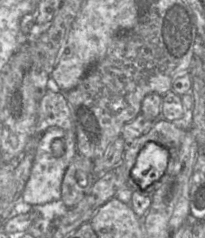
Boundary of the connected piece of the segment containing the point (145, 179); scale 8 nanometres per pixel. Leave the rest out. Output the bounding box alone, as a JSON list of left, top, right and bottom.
[131,142,170,189]

